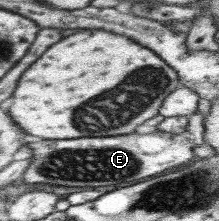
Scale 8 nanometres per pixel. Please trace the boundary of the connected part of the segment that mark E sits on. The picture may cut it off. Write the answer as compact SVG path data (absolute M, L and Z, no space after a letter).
M197 110L187 116L187 127L181 134L167 134L167 132L152 129L119 136L43 140L43 142L27 144L33 154L30 157L31 163L23 171L21 180L25 184L123 188L147 179L149 176L158 176L191 163L196 158L193 155L193 147L203 143L203 117Z

